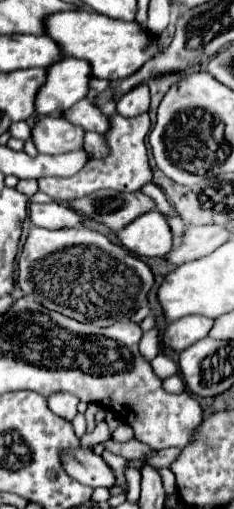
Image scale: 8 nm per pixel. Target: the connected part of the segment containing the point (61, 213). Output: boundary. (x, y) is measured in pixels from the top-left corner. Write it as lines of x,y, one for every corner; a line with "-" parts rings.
30,203
28,219
44,229
60,229
60,227
82,227
82,215
70,209
66,203

